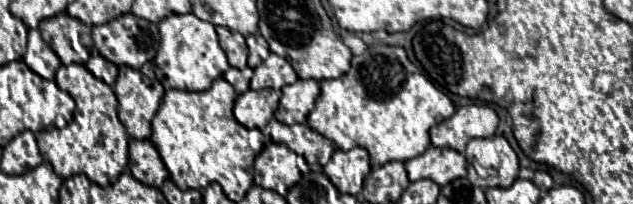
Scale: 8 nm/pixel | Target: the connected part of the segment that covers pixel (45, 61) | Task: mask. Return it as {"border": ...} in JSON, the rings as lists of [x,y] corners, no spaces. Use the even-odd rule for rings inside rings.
{"border":[[[38,29],[28,30],[27,52],[23,56],[25,64],[45,80],[53,80],[57,68],[61,66],[59,56],[53,52],[53,48],[41,38]]]}

